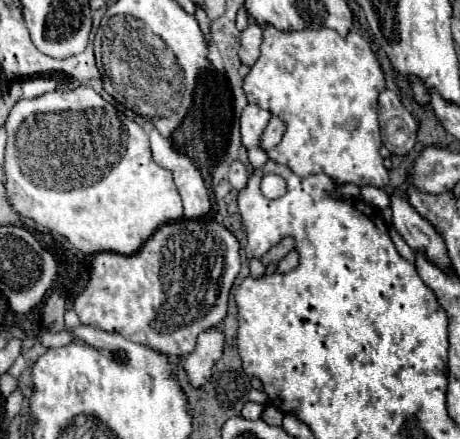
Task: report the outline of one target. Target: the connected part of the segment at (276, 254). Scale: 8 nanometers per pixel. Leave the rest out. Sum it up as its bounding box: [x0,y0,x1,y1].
[261,237,293,267]

